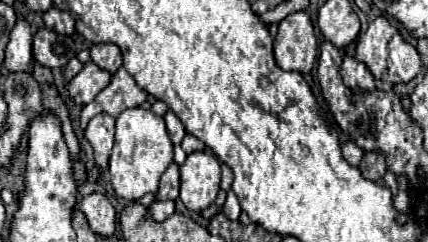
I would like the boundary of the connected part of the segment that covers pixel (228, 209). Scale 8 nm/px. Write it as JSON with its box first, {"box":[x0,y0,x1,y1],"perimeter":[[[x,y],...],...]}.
{"box":[223,190,241,220],"perimeter":[[[233,190],[227,192],[227,202],[223,204],[223,214],[229,218],[229,220],[237,220],[239,214],[241,214],[241,208],[239,208],[239,200],[237,196],[233,194]]]}

